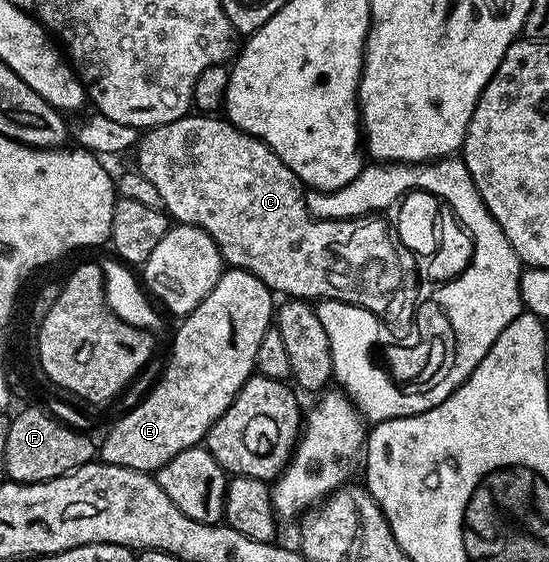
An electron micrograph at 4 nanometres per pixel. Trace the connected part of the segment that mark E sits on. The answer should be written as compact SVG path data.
M225 268L220 274L218 283L210 291L210 295L206 295L206 299L202 299L202 303L198 303L198 307L187 317L179 322L180 330L176 333L176 338L172 341L172 358L168 361L168 366L164 369L164 374L160 377L156 389L152 389L148 393L148 398L141 405L136 405L108 434L104 437L104 442L99 442L98 457L103 464L117 465L118 467L130 467L134 471L142 471L143 473L155 474L156 470L161 469L166 463L170 463L170 459L174 459L174 455L178 455L187 449L197 448L207 438L210 427L219 417L226 411L226 407L230 407L230 403L234 403L234 399L238 395L238 391L253 376L256 367L256 356L258 355L258 343L262 343L262 335L266 335L266 331L274 321L274 294L272 290L267 289L262 283L262 279L258 279L250 271L245 269Z

